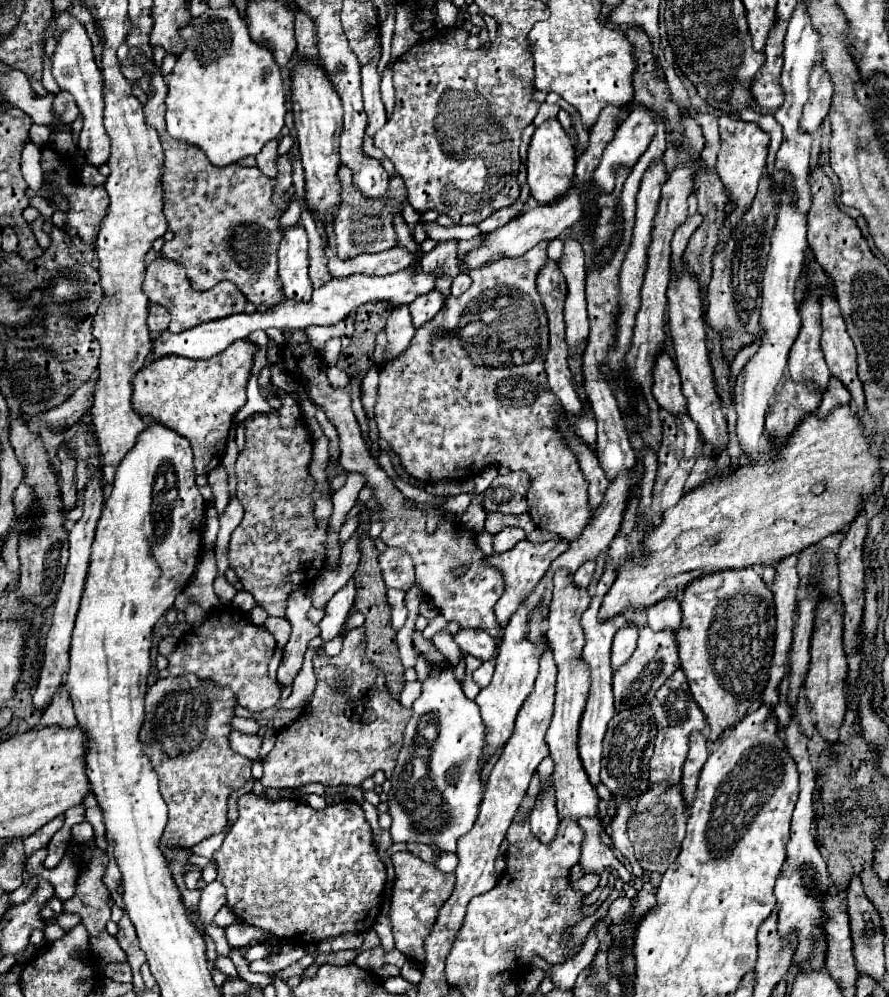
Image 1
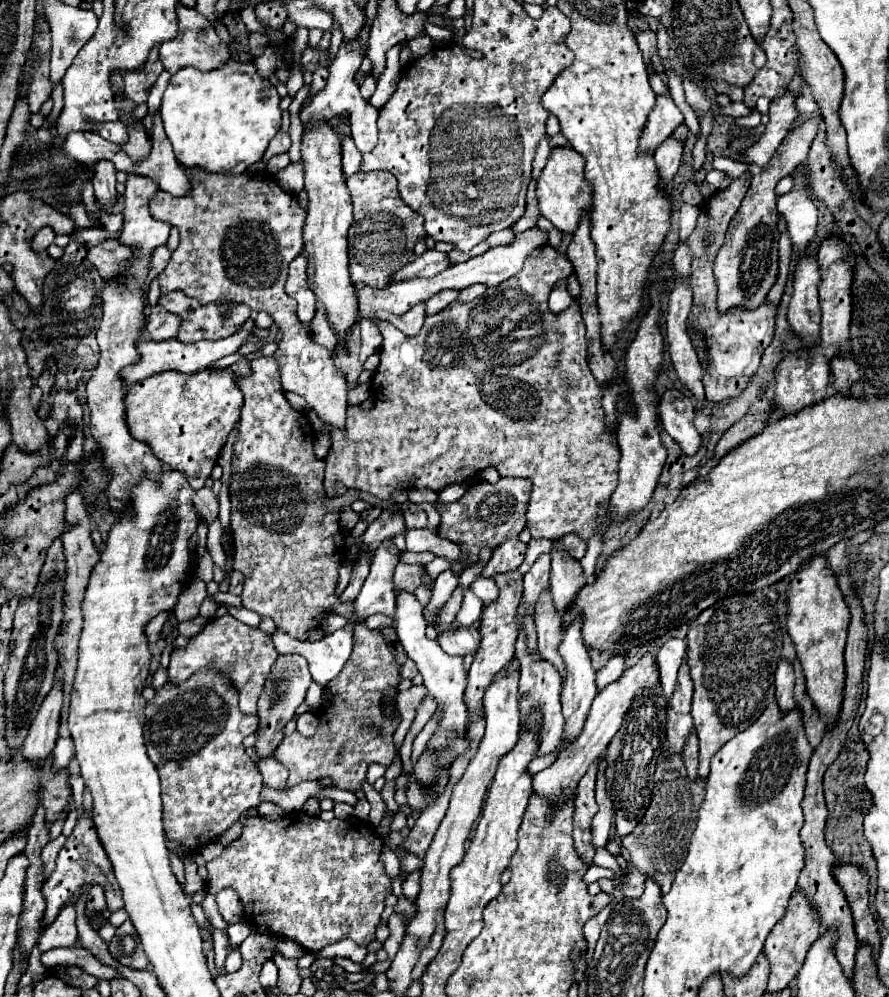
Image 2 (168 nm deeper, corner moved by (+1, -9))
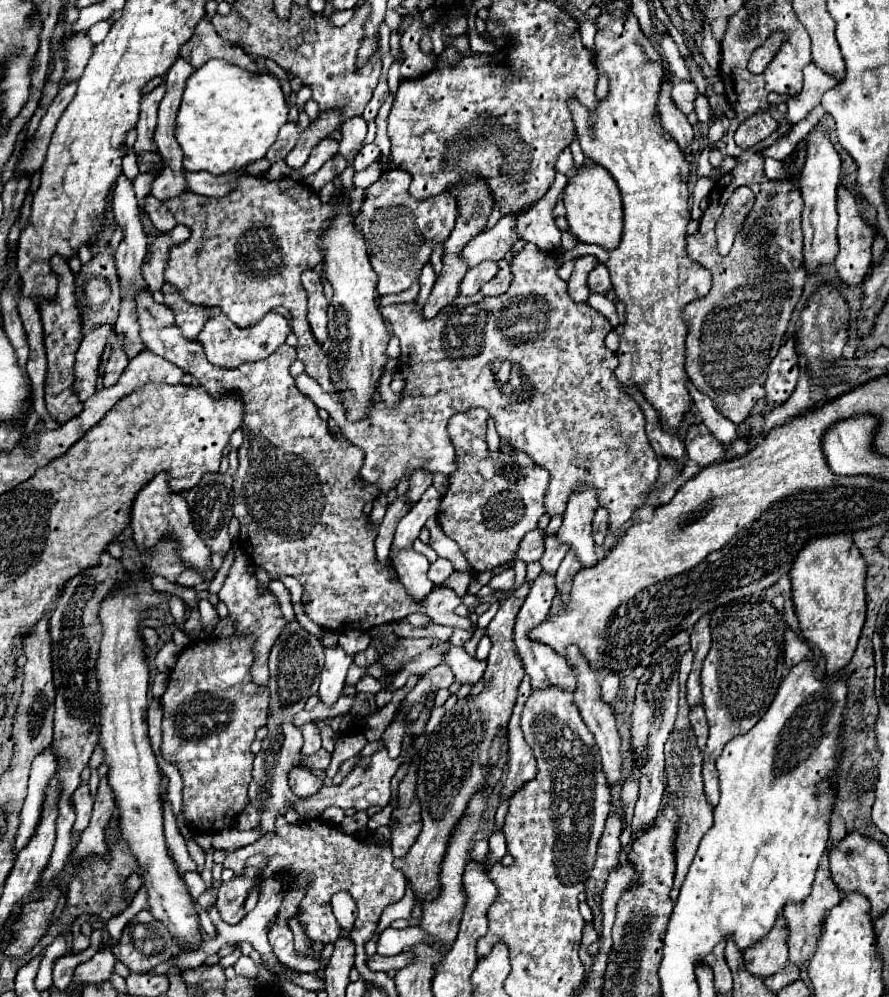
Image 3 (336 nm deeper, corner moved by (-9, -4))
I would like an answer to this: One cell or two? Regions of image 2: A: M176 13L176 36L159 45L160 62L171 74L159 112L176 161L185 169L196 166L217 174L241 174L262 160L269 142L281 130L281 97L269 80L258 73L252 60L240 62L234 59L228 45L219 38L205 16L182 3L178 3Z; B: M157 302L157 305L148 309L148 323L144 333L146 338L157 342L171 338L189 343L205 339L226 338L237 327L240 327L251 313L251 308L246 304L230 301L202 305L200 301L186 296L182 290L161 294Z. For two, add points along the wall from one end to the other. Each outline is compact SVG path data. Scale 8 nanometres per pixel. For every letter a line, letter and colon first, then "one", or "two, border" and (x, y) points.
A: two, border (231, 56), (209, 70), (186, 66), (171, 75)
B: two, border (157, 305), (179, 318), (179, 326), (176, 331), (177, 338)

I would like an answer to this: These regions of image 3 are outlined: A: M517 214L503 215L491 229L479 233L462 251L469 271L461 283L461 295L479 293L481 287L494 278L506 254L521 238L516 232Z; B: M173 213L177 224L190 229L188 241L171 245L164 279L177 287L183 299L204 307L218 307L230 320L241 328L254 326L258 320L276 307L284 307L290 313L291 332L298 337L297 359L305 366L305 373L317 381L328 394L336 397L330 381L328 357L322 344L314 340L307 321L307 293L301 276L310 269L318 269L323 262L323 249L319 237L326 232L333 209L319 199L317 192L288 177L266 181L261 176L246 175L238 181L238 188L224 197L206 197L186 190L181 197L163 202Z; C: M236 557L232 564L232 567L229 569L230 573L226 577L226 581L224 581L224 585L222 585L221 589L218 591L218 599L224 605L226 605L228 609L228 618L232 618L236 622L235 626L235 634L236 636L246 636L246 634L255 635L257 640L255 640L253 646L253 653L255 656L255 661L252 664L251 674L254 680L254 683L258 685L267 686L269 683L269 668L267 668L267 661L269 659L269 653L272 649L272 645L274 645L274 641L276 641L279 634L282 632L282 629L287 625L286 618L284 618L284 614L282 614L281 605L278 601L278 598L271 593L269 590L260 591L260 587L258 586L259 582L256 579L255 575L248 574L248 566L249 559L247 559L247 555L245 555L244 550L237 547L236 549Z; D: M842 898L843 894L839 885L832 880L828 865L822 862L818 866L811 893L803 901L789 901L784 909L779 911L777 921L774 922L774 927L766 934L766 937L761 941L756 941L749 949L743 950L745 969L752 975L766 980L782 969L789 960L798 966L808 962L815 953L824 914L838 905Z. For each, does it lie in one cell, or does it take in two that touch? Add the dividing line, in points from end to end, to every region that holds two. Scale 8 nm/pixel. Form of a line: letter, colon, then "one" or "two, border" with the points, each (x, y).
A: two, border (499, 263), (496, 260), (486, 259), (469, 268)
B: one
C: one
D: two, border (783, 910), (782, 913), (788, 930), (787, 946), (789, 959)

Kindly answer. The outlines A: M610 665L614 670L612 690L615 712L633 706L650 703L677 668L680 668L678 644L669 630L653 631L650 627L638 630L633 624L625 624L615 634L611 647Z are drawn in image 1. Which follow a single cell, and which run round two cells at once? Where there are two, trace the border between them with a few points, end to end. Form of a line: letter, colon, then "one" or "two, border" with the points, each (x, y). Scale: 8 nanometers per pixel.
A: two, border (638, 630), (634, 650), (614, 670)

